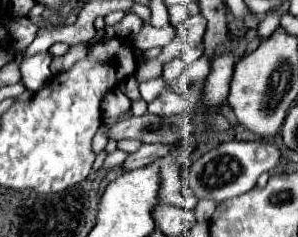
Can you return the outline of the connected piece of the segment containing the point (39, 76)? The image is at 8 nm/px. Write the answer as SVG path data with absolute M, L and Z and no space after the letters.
M45 51L45 53L37 53L37 55L21 61L21 75L23 75L23 83L25 83L27 91L35 93L41 87L45 87L45 83L49 83L51 59L53 59L53 55L49 51Z

